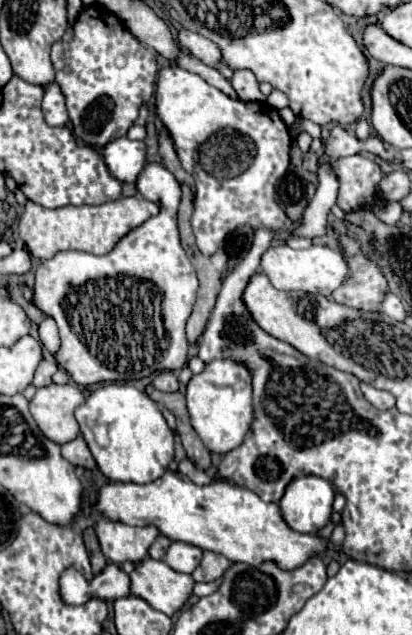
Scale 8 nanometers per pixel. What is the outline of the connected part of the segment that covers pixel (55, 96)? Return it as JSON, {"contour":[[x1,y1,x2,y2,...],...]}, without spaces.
{"contour":[[49,84,43,96,43,116,49,126,65,126,69,122,69,114,65,108,65,96,59,84]]}

